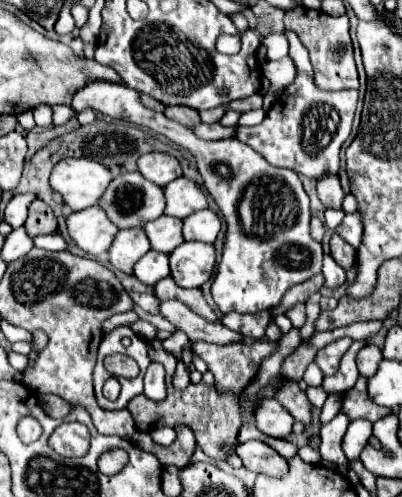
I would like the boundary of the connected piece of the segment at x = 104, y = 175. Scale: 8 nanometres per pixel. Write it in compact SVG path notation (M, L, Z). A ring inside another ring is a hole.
M62 158L56 164L56 168L50 176L50 186L52 186L52 190L56 190L64 196L64 202L72 210L84 210L84 208L90 208L90 206L98 204L100 196L104 194L104 188L108 188L112 178L114 176L110 174L110 170L96 160L90 160L90 158Z

